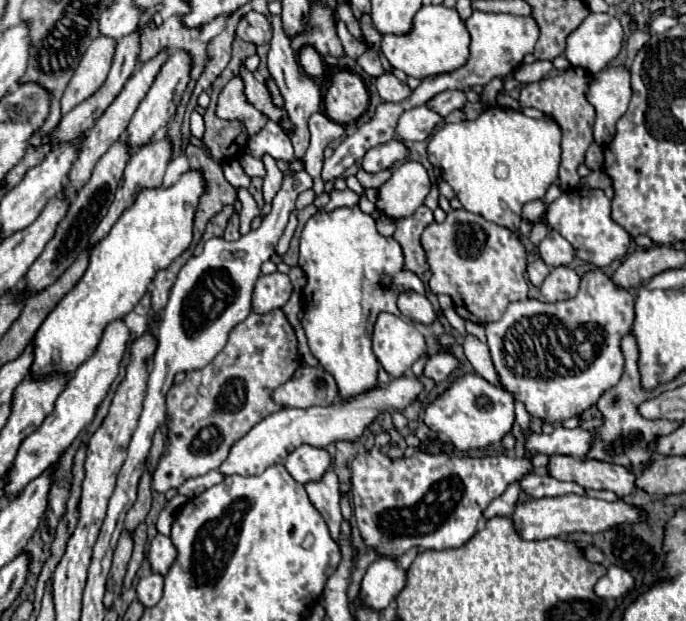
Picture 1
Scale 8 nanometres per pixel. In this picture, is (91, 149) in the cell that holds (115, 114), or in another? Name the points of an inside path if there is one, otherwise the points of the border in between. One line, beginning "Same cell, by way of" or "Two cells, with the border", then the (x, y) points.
Same cell, by way of (95, 149)

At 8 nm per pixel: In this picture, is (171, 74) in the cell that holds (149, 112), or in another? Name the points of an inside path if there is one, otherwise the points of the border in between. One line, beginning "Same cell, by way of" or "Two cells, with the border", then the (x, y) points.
Same cell, by way of (159, 93)

